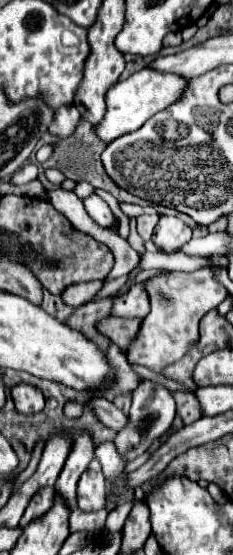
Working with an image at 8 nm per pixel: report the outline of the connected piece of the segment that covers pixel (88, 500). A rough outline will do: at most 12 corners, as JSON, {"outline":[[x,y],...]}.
{"outline":[[93,459],[77,483],[81,511],[105,507],[107,481]]}

